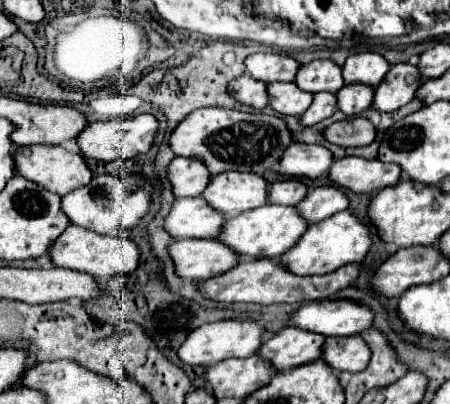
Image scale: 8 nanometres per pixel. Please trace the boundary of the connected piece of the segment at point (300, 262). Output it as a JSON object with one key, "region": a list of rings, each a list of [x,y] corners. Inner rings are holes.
{"region":[[[347,208],[347,210],[337,212],[337,214],[321,220],[321,222],[309,224],[307,232],[301,236],[297,246],[293,246],[291,250],[287,250],[281,256],[281,262],[291,272],[295,272],[299,276],[329,274],[329,272],[341,268],[341,266],[345,266],[345,264],[361,262],[365,258],[365,254],[369,252],[371,244],[373,244],[373,240],[371,240],[371,234],[369,234],[369,224]]]}

